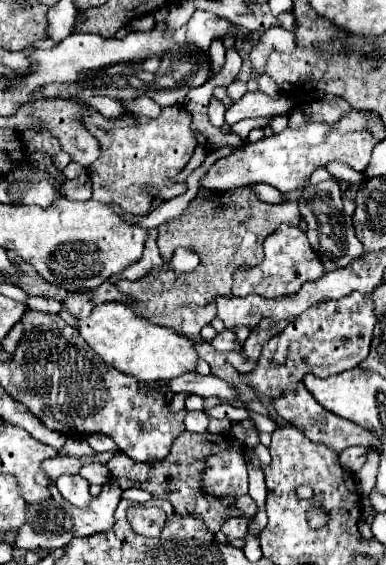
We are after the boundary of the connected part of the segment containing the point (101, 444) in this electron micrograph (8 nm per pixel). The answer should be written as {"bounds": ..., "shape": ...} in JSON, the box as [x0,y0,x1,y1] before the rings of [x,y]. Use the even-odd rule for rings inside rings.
{"bounds":[86,434,114,452],"shape":[[[92,434],[92,438],[86,438],[86,442],[96,450],[96,452],[108,452],[108,450],[114,450],[114,442],[112,438],[104,436],[104,434]]]}

